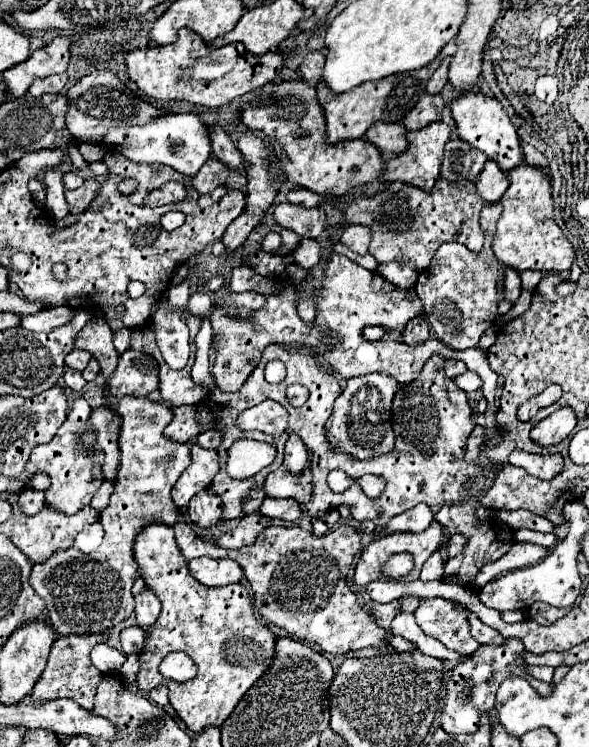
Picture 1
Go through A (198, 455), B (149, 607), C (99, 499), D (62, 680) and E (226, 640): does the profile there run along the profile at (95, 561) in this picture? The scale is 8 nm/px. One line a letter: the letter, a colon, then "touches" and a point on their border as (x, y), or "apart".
A: touches (177, 479)
B: touches (134, 602)
C: touches (109, 498)
D: touches (83, 633)
E: touches (137, 534)

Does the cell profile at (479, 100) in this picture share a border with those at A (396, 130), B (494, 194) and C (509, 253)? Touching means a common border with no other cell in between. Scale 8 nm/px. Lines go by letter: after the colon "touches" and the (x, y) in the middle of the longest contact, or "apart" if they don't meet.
A: apart
B: touches (498, 165)
C: touches (514, 166)

